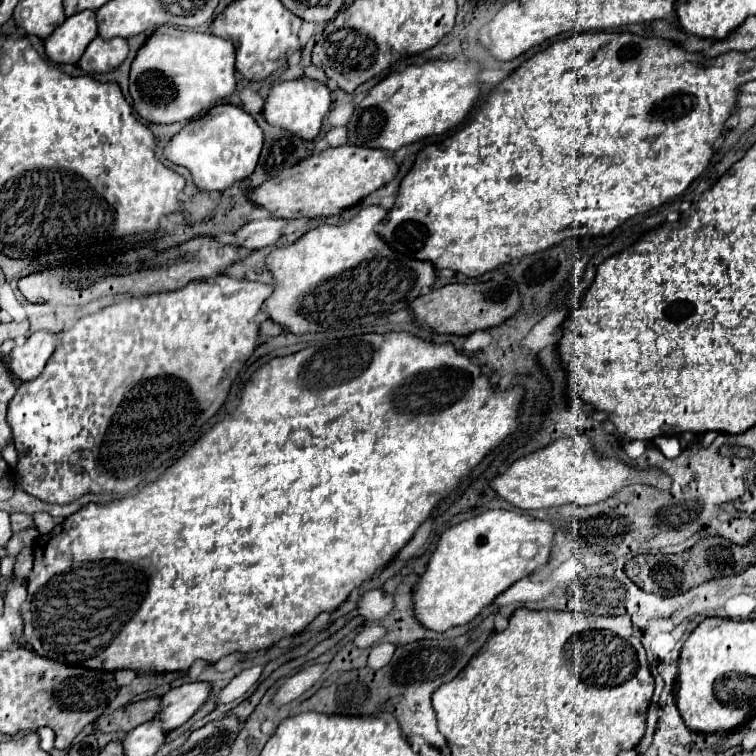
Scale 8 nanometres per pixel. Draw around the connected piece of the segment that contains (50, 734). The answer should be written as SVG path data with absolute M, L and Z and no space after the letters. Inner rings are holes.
M42 727L38 729L38 735L40 735L40 747L44 751L52 751L54 749L54 731L48 731L48 727Z

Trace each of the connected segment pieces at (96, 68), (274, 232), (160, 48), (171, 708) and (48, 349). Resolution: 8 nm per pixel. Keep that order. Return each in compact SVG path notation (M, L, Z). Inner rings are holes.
M96 37L84 51L78 67L86 73L108 73L122 65L128 57L128 43L124 39L104 41Z
M258 219L258 221L248 221L240 231L236 231L236 245L244 249L260 249L268 245L276 245L278 239L282 237L282 231L286 227L286 219Z
M158 27L138 51L130 69L134 111L148 123L170 125L200 119L236 91L236 55L228 39L212 33Z
M196 681L170 689L162 695L162 711L158 717L164 721L164 729L172 731L184 725L208 701L210 693L212 685L208 681Z
M36 331L28 337L22 347L14 347L8 367L20 381L36 379L46 367L58 343L58 333L52 331Z

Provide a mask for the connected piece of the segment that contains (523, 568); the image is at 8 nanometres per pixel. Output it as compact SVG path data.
M506 509L486 511L446 529L414 591L418 621L432 631L470 623L510 585L548 563L554 531L550 521Z

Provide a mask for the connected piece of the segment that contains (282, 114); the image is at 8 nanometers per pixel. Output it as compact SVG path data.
M302 77L302 79L284 81L284 83L274 85L268 93L262 115L266 117L268 123L276 127L284 127L286 131L292 131L292 135L300 135L300 139L314 139L320 133L322 121L328 115L330 107L332 107L330 89L320 81Z

